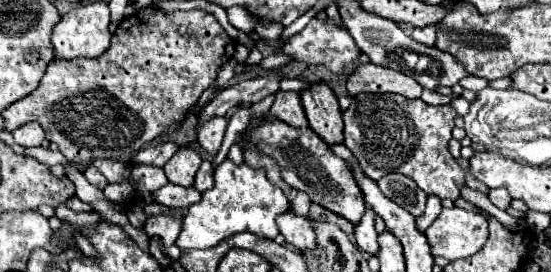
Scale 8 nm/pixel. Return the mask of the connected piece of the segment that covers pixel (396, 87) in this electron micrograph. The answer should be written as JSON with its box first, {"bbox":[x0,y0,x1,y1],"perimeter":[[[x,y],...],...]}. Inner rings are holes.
{"bbox":[347,65,423,99],"perimeter":[[[359,65],[357,71],[347,79],[349,95],[357,93],[399,93],[409,99],[421,97],[423,87],[413,79],[399,71],[385,69],[381,65]]]}

